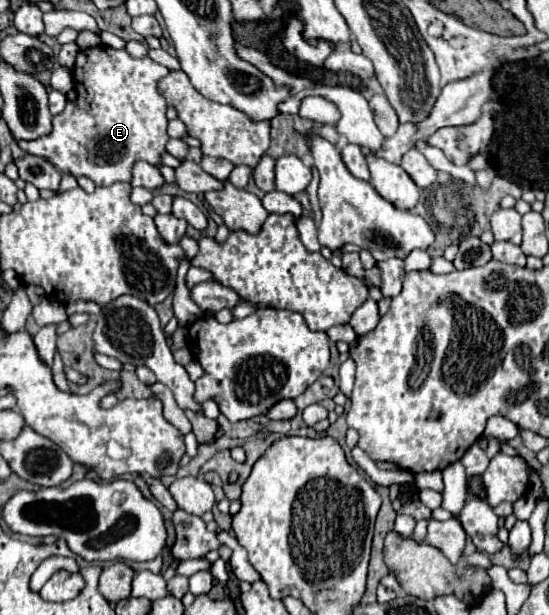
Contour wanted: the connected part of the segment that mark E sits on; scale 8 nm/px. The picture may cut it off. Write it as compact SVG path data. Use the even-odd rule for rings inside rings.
M95 46L81 50L77 54L77 62L73 66L73 80L77 98L69 100L65 110L53 117L53 130L47 138L37 138L33 142L19 142L19 146L35 156L49 160L59 172L71 174L75 178L87 176L95 182L95 186L111 186L115 182L131 182L133 164L137 160L145 160L153 166L161 166L161 156L167 152L165 144L167 136L167 102L159 90L161 78L165 78L171 70L157 64L149 56L133 58L125 48L115 50L109 46Z

